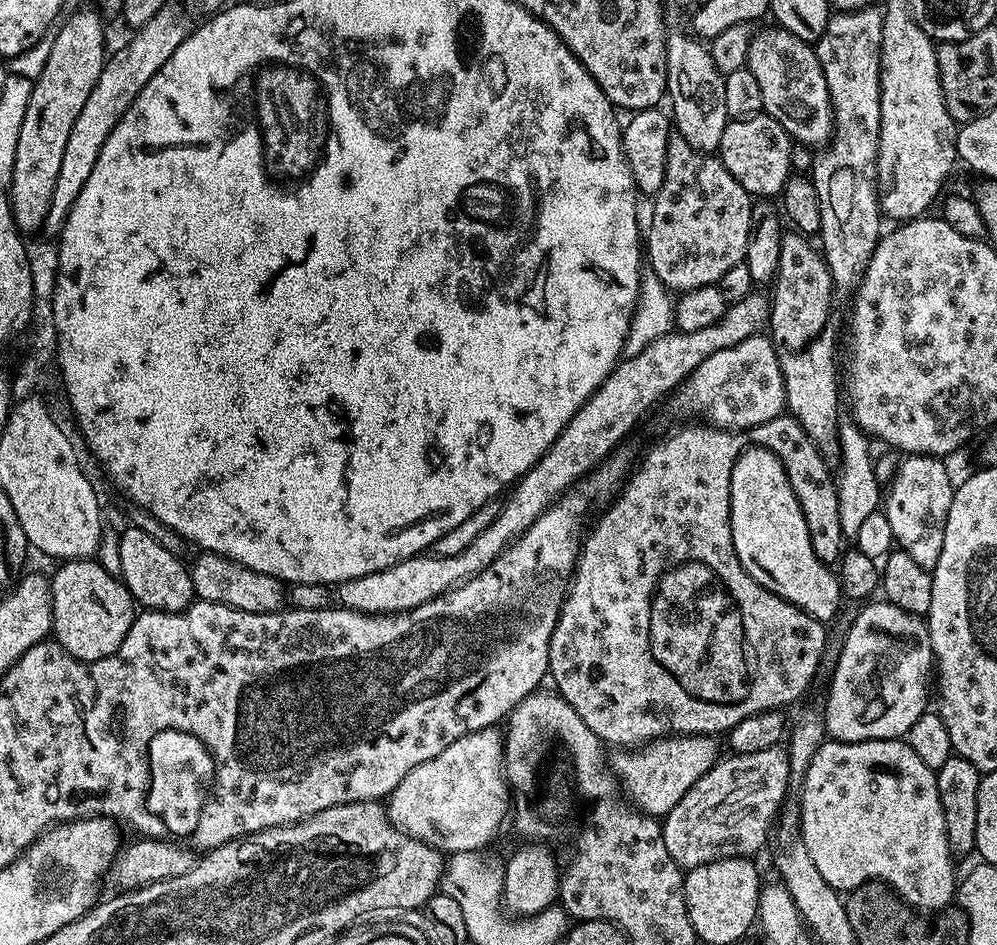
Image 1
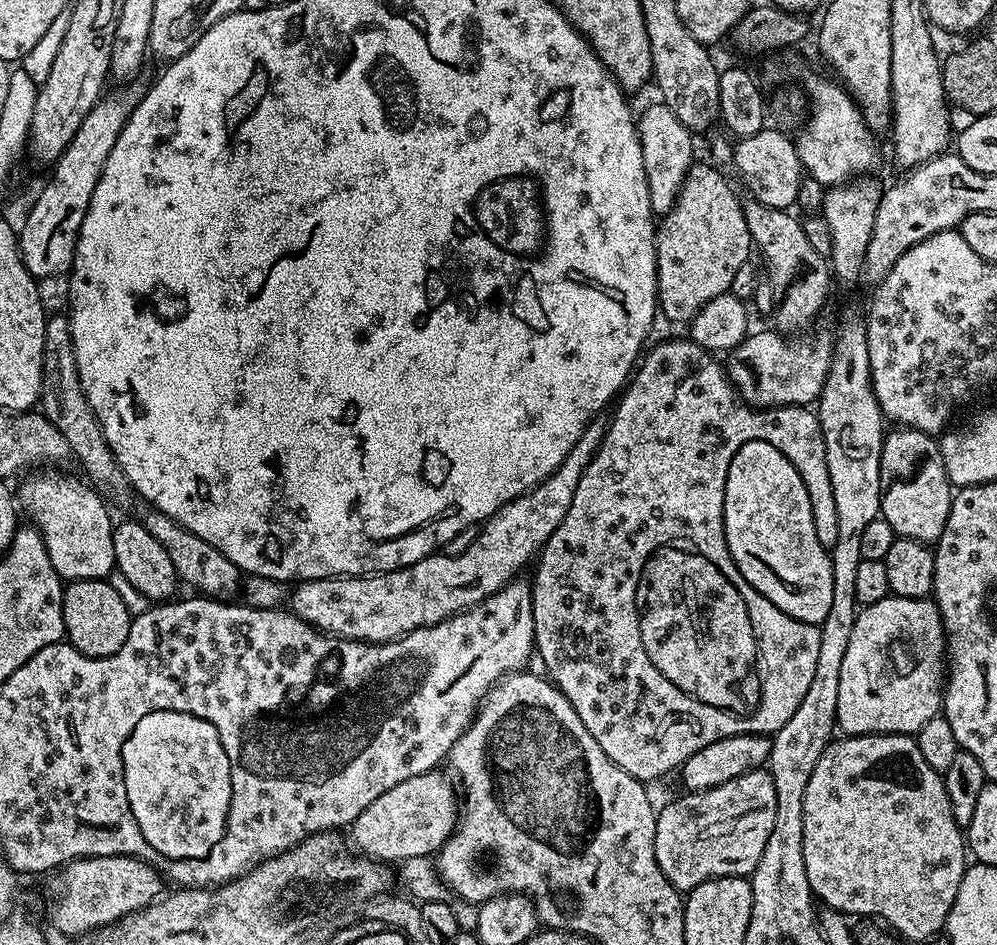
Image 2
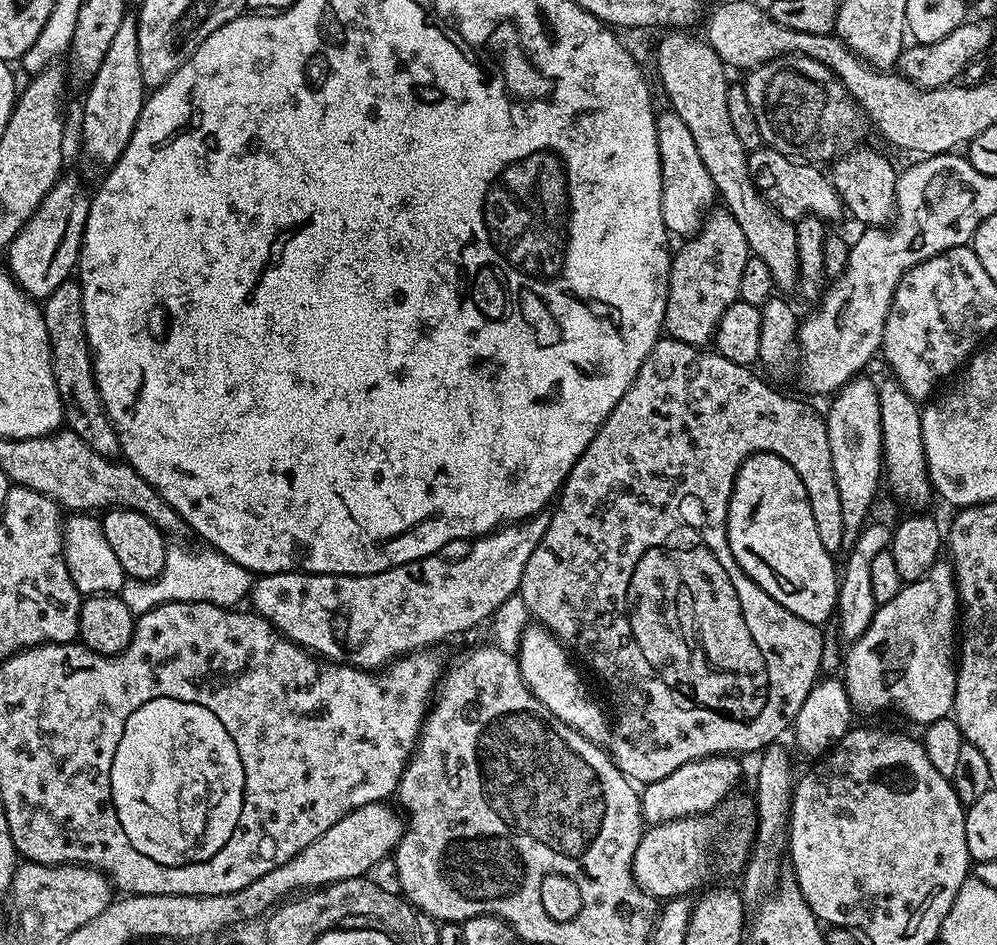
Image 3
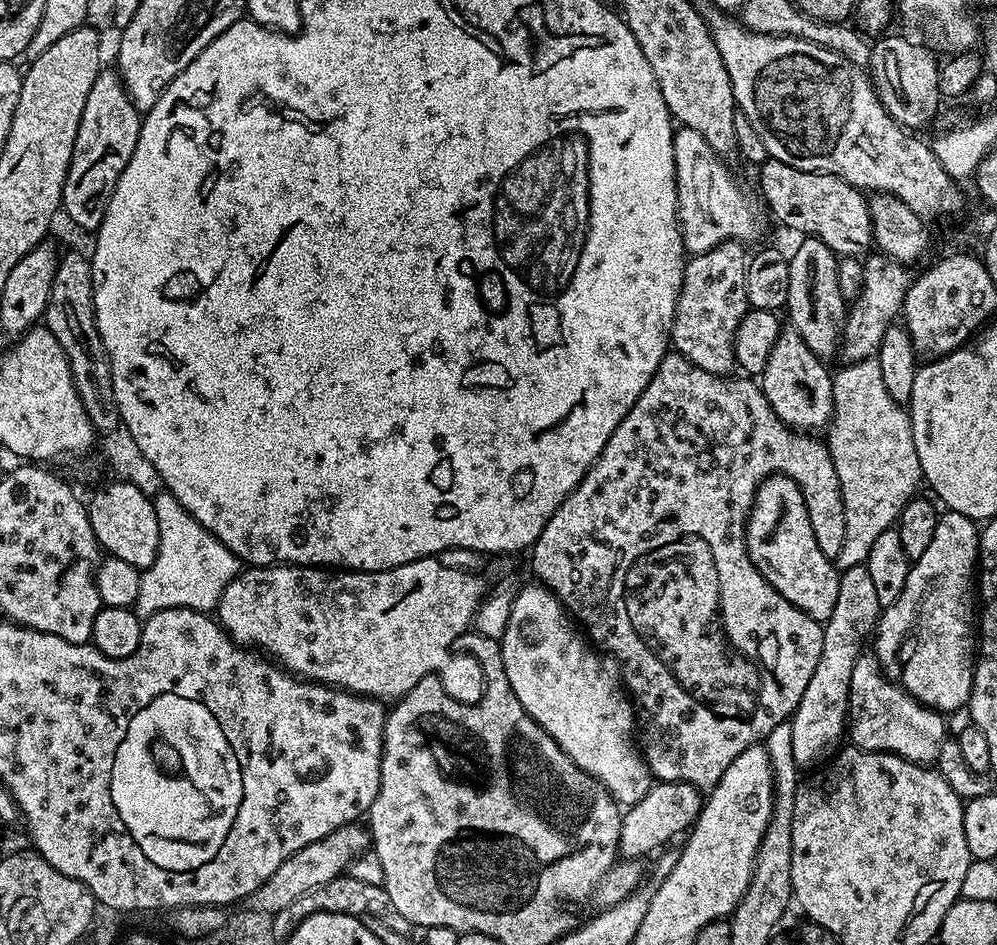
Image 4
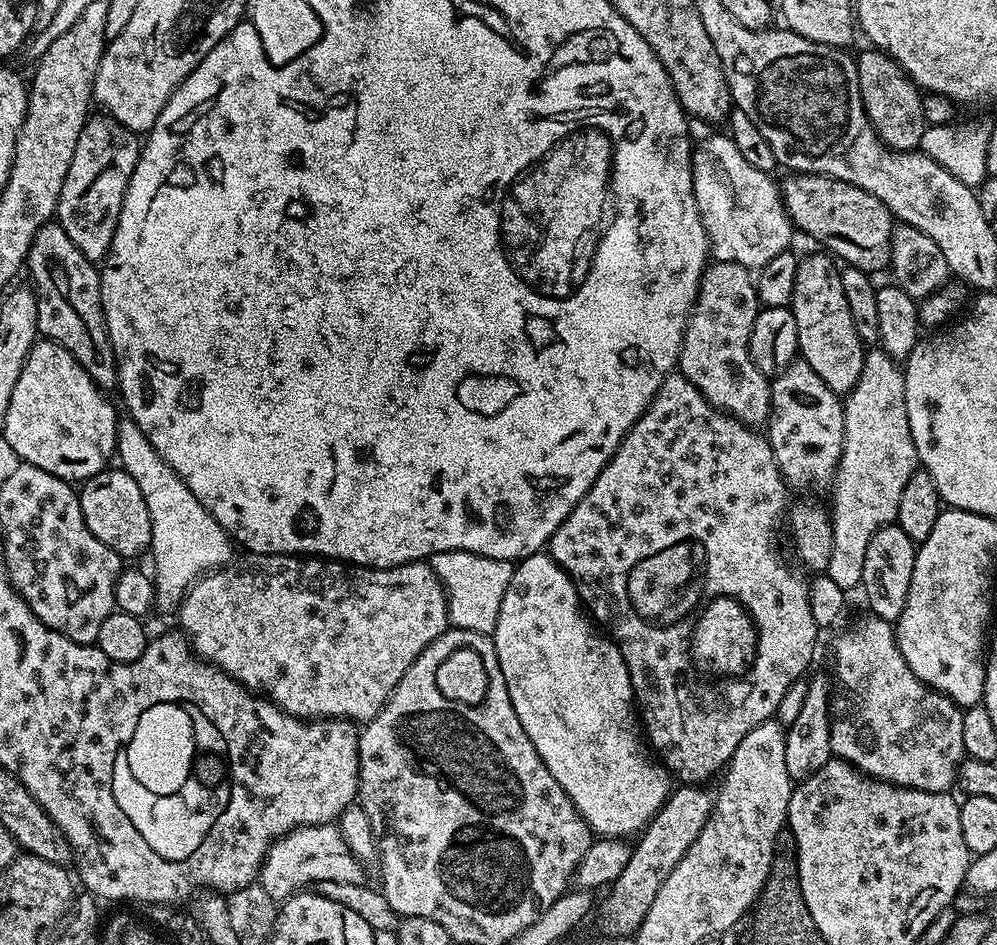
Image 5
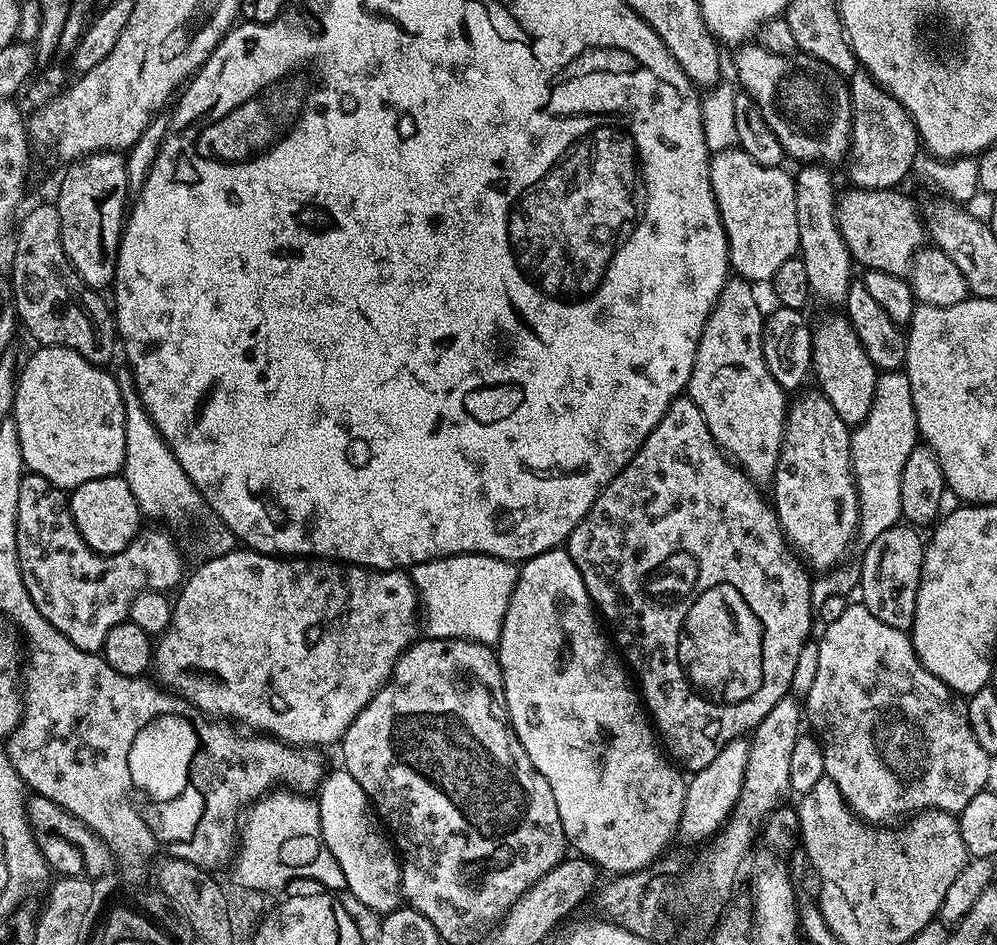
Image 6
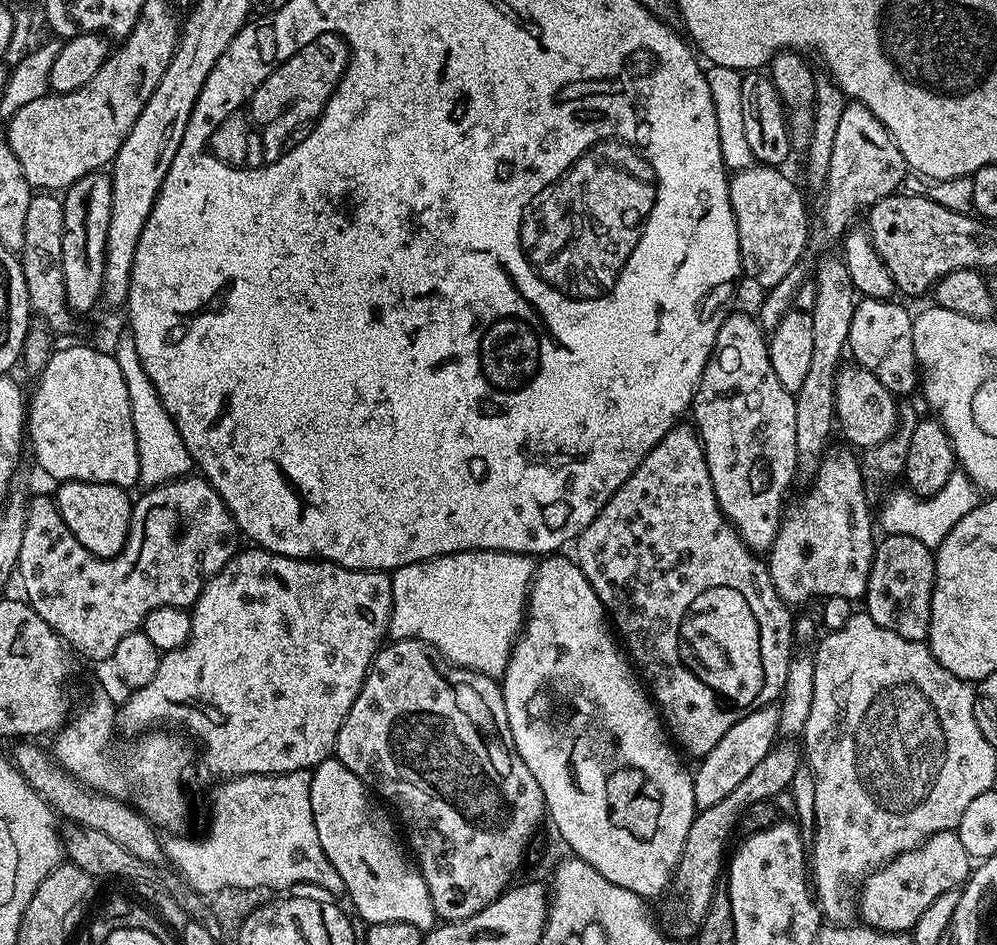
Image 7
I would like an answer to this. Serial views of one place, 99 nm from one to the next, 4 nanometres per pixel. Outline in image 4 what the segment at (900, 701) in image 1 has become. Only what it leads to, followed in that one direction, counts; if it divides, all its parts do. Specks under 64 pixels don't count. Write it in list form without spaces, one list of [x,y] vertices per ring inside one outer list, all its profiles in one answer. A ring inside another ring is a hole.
[[[945,511],[936,521],[934,539],[930,541],[930,546],[926,546],[922,558],[911,561],[902,594],[898,594],[890,607],[881,611],[874,631],[874,655],[884,675],[905,688],[919,704],[925,704],[941,714],[956,712],[959,708],[961,711],[972,693],[974,653],[978,648],[978,636],[974,631],[978,608],[977,605],[976,608],[972,605],[972,592],[974,596],[979,551],[980,533],[977,521],[957,512]]]

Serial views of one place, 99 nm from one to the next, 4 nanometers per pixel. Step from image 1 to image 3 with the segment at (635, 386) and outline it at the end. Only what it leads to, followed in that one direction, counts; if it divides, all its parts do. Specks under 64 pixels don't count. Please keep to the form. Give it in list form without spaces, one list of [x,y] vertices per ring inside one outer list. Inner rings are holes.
[[[543,511],[529,520],[505,524],[479,537],[472,544],[470,554],[461,560],[444,560],[437,554],[369,576],[323,576],[317,572],[264,574],[252,585],[250,604],[257,616],[270,621],[276,631],[299,648],[307,648],[328,662],[380,670],[410,652],[431,649],[436,646],[432,644],[440,644],[459,632],[468,632],[483,620],[485,623],[507,600],[513,599],[520,591],[522,570],[526,570],[530,554],[534,554],[538,542],[542,542],[546,526],[550,526],[550,515]]]

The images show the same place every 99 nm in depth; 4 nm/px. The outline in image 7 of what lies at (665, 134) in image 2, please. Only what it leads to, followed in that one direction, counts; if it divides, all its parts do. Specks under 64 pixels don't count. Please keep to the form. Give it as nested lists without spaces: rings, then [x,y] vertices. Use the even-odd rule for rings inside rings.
[[[776,166],[744,168],[729,179],[730,206],[738,226],[740,267],[760,290],[778,286],[790,270],[801,263],[803,252],[808,248],[810,219],[804,196],[788,176],[783,176]]]

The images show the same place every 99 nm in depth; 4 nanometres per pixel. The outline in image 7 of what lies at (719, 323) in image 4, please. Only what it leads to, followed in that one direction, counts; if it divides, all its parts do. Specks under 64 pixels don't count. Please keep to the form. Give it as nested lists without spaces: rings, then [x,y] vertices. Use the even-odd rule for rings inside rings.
[[[729,311],[727,315],[725,315],[722,326],[718,330],[718,338],[714,338],[714,350],[710,354],[710,358],[702,370],[702,378],[698,382],[696,394],[692,398],[690,416],[693,416],[693,418],[696,419],[696,421],[694,421],[694,427],[700,437],[700,443],[704,445],[704,457],[708,463],[710,478],[712,479],[712,485],[714,486],[714,494],[718,498],[720,509],[724,511],[724,516],[732,523],[732,527],[735,528],[736,533],[744,539],[744,543],[753,550],[767,550],[772,547],[772,543],[780,533],[780,522],[784,518],[786,501],[789,499],[789,497],[787,498],[788,491],[791,490],[792,484],[794,485],[794,481],[797,479],[795,400],[795,395],[788,392],[786,386],[782,386],[782,382],[778,382],[778,374],[774,374],[774,370],[770,366],[766,332],[765,329],[761,328],[759,319],[757,319],[755,315],[747,316],[744,312]]]

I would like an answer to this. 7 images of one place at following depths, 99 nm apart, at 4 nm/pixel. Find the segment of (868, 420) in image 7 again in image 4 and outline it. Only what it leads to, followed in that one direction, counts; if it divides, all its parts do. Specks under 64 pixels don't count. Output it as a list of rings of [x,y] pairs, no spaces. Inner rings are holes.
[[[815,234],[809,235],[787,257],[789,294],[786,313],[790,327],[802,334],[802,342],[821,358],[836,356],[840,347],[846,319],[846,297],[838,290],[838,256]],[[845,304],[845,308],[844,308]]]

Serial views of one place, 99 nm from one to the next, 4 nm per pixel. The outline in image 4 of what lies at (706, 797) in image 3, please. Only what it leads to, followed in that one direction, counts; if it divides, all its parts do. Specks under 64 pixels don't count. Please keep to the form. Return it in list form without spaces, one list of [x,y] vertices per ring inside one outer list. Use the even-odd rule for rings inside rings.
[[[680,780],[653,783],[648,793],[623,813],[620,821],[619,855],[625,860],[640,860],[647,852],[655,853],[664,846],[659,844],[674,839],[679,832],[687,833],[695,824],[701,807],[702,793],[693,784],[684,784]]]

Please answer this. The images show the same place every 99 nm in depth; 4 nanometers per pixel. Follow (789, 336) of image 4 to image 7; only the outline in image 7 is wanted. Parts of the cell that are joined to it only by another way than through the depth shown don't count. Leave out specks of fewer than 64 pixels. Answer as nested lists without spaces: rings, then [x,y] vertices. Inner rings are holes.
[[[843,447],[832,448],[823,457],[816,476],[807,485],[808,496],[802,497],[797,504],[787,505],[784,518],[780,522],[780,533],[772,547],[767,549],[766,563],[774,582],[774,590],[789,606],[797,606],[807,596],[845,596],[856,602],[859,601],[859,596],[861,599],[867,593],[872,556],[876,553],[877,546],[877,541],[872,540],[874,512],[873,509],[872,512],[868,509],[868,496],[864,493],[865,473],[862,471],[861,461],[856,461],[857,453],[851,447]]]

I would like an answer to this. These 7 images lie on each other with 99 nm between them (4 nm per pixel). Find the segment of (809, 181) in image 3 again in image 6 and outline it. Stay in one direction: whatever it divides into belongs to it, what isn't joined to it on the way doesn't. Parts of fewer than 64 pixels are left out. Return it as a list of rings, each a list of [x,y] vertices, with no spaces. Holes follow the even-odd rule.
[[[849,187],[848,192],[841,191],[836,201],[836,222],[840,228],[841,236],[851,252],[851,258],[857,265],[865,264],[865,269],[873,272],[885,272],[891,276],[907,277],[912,269],[912,259],[918,249],[926,244],[926,225],[922,219],[921,209],[896,188],[854,188]]]

